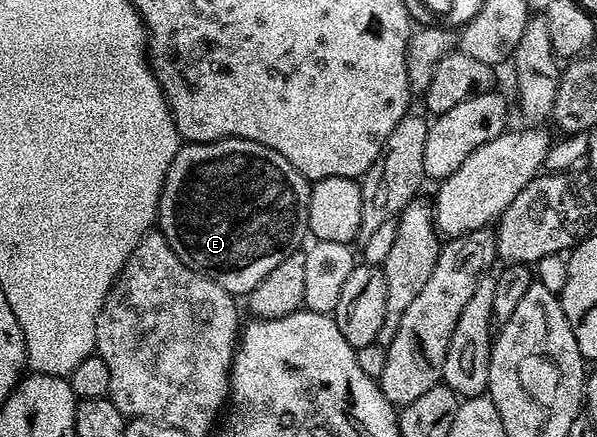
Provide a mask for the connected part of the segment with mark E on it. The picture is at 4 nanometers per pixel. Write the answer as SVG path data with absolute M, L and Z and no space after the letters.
M228 138L211 143L186 143L179 146L172 165L168 165L168 177L164 177L164 189L158 202L156 227L184 265L216 281L228 294L246 297L284 257L307 242L310 188L305 177L288 165L276 149L268 149L268 145Z

